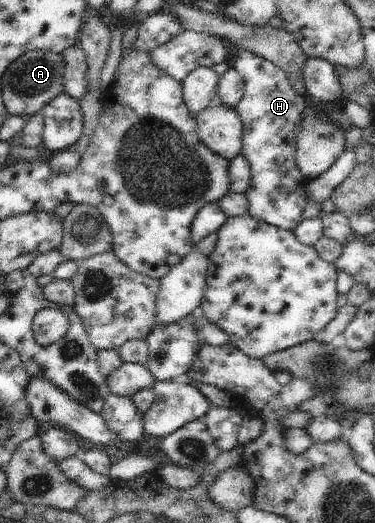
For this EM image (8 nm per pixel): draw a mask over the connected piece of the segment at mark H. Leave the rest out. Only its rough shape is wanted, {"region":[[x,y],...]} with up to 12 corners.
{"region":[[248,49],[234,107],[251,166],[245,216],[293,231],[307,203],[306,101]]}

